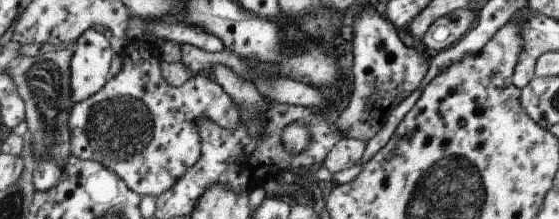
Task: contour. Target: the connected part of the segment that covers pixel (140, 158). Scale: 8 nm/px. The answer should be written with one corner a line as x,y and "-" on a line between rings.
142,37
126,40
118,57
121,59
120,72
108,79
92,96
71,107
67,120
71,155
75,159
94,161
111,170
140,199
144,196
158,197
168,191
199,159
201,145
196,121
207,119
234,130
238,123
237,107
207,72
192,75
179,87
168,85
162,78
154,46

